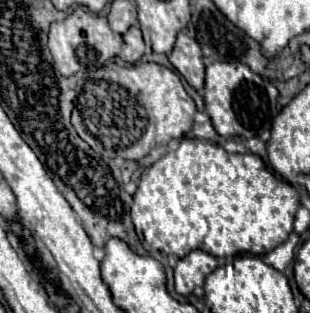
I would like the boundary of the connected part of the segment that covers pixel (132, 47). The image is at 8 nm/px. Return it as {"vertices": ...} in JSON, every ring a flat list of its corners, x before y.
{"vertices":[[133,26,125,36,125,50,123,54,127,54,127,58,131,58,131,62,135,62,137,58,143,56,143,50,145,50,145,44,143,44,143,38,141,38,141,32,137,30,137,26]]}

